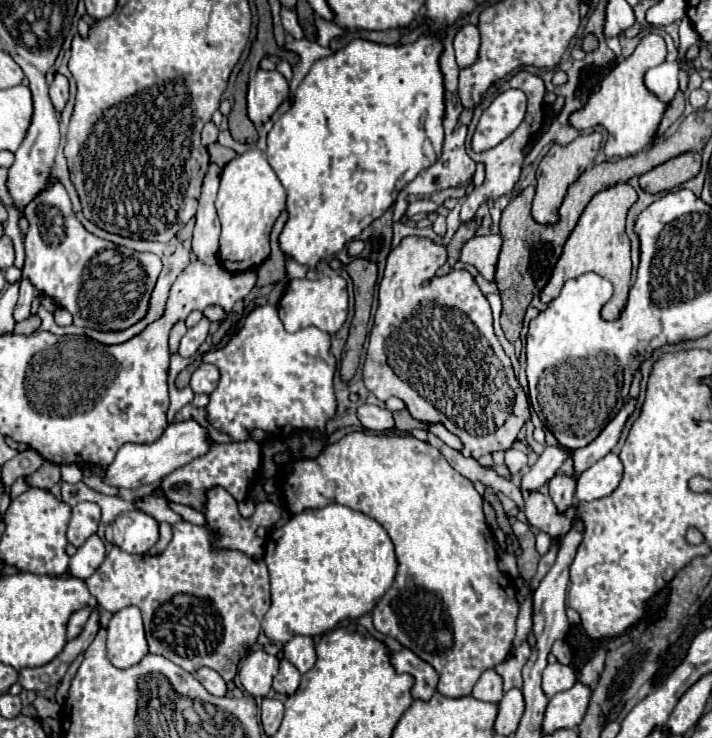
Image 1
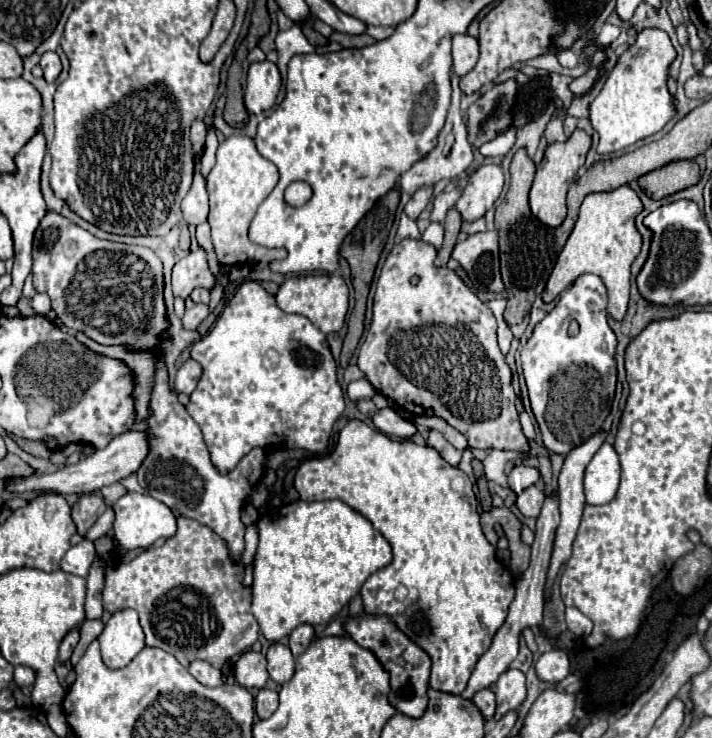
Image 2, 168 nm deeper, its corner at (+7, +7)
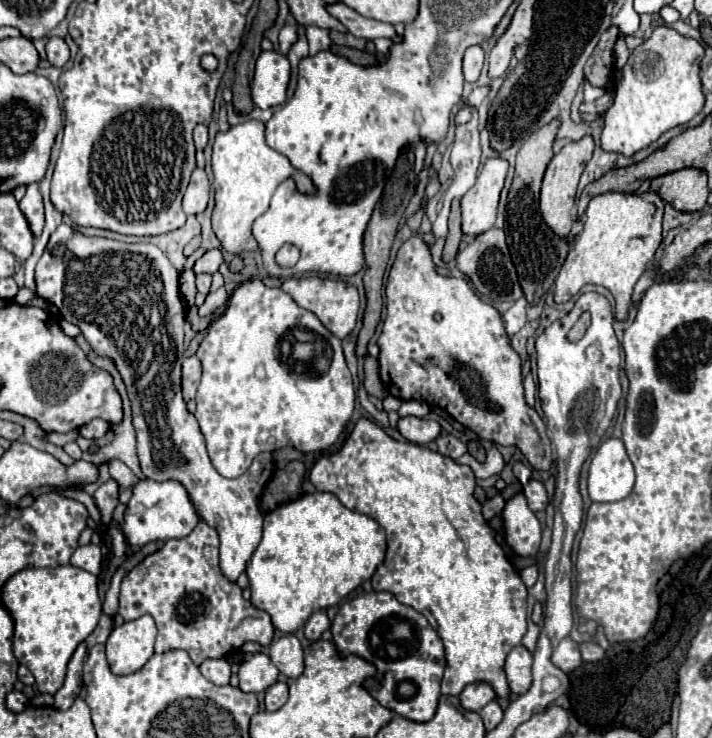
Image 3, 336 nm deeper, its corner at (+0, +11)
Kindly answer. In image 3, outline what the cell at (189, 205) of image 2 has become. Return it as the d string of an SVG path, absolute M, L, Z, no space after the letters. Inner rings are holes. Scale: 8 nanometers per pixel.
M196 168L192 172L192 178L190 178L190 184L188 184L188 190L184 194L184 212L186 214L200 214L204 212L206 204L210 200L210 182L208 182L208 176L202 168Z

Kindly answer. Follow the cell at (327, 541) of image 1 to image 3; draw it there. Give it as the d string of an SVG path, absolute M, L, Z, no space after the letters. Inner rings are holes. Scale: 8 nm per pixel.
M330 492L304 494L264 518L262 540L246 566L252 604L270 614L276 630L296 632L314 612L336 606L366 582L384 554L386 536L374 518L348 510Z

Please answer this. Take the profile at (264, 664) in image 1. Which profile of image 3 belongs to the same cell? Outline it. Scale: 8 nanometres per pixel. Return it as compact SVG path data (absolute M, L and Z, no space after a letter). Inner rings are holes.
M258 652L240 666L240 672L238 672L240 690L252 692L252 694L264 692L266 688L270 688L278 680L278 674L280 672L272 664L272 660L266 654Z

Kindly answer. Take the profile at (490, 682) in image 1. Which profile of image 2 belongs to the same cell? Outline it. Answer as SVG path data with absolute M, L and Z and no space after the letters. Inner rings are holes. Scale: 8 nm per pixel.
M483 688L481 692L477 692L477 696L473 696L473 704L481 710L481 714L485 716L487 722L493 720L495 714L495 694L491 688Z

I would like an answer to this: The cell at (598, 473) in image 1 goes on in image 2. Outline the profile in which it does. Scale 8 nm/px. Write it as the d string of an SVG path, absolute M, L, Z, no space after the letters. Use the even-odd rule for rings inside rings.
M603 444L585 470L583 490L587 504L607 504L619 486L619 458L611 444Z

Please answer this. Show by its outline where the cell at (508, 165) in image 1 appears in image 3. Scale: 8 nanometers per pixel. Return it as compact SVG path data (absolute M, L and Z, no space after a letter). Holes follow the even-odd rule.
M490 158L482 166L476 184L460 200L462 232L466 236L478 236L490 230L496 222L496 208L500 190L504 186L508 162L502 158Z

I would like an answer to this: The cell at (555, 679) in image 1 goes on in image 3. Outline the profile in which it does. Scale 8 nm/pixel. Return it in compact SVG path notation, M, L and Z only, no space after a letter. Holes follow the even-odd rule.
M566 636L566 638L558 644L558 648L554 650L552 662L554 662L560 670L564 670L564 672L576 670L576 668L582 664L582 656L580 656L578 644L576 644L570 636Z

